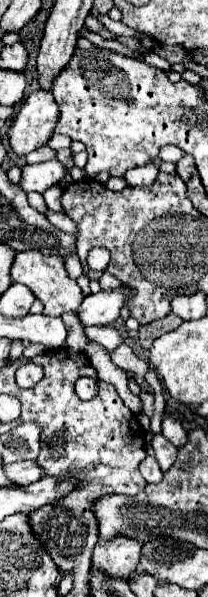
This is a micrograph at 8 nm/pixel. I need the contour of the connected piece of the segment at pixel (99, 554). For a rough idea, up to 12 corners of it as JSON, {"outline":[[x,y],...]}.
{"outline":[[127,536],[97,542],[93,564],[129,576],[141,544]]}

